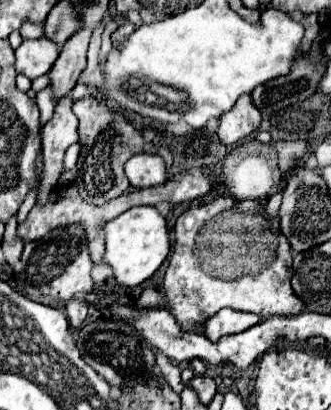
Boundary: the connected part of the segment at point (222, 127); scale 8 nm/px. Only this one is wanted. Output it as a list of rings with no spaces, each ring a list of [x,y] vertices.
[[[250,94],[240,96],[234,108],[230,108],[230,112],[224,112],[218,118],[218,138],[224,144],[234,144],[240,138],[252,134],[260,126],[260,120],[262,116],[254,106]]]

